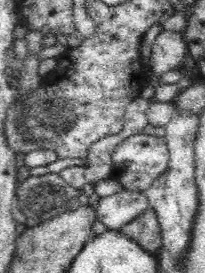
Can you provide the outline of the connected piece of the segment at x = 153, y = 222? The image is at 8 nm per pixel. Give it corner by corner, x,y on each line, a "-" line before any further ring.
151,207
134,217
131,223
123,225
121,231
139,242
143,250
151,251
152,254
157,255
162,247
161,226
155,210

